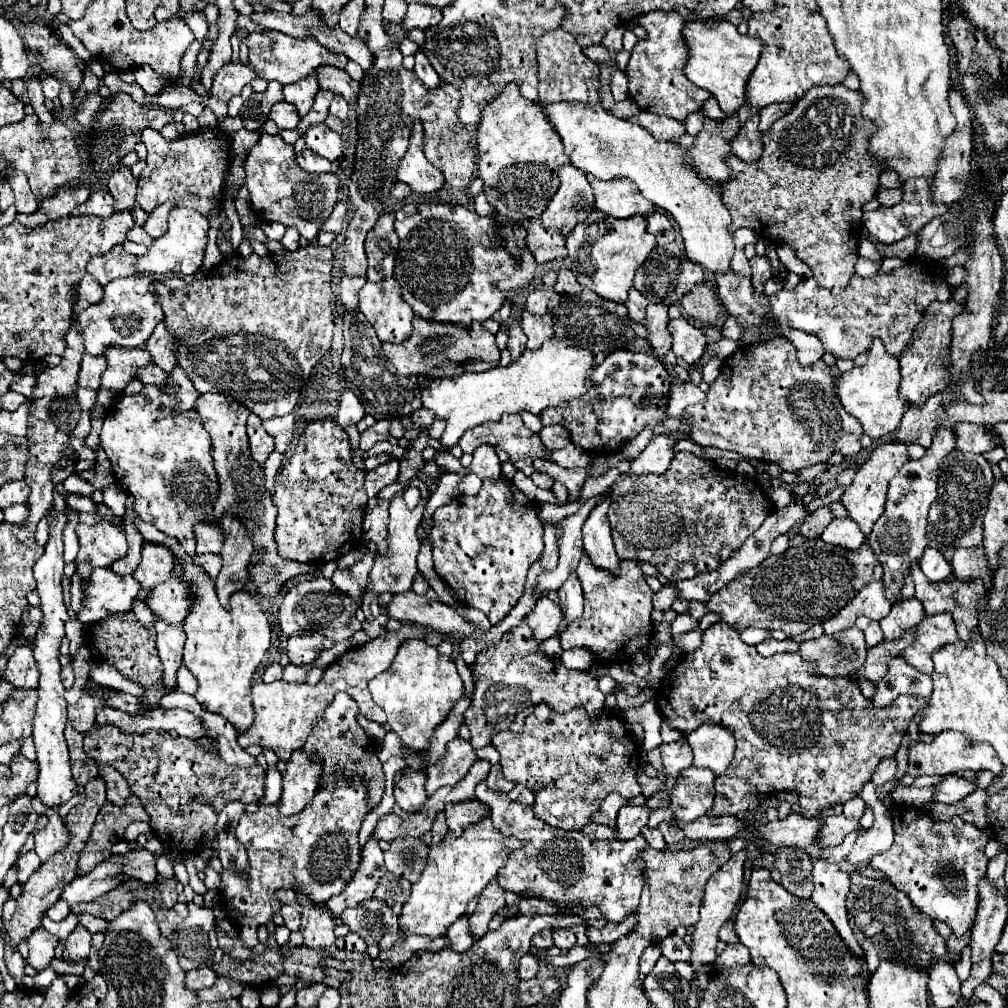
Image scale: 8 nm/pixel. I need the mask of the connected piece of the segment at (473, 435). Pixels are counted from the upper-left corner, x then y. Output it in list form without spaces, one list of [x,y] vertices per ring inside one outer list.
[[[504,414],[498,422],[484,422],[482,426],[468,430],[460,438],[458,446],[463,453],[472,454],[482,442],[492,442],[506,450],[510,454],[510,462],[526,476],[534,472],[534,458],[546,458],[546,448],[538,434],[524,426],[520,414]]]

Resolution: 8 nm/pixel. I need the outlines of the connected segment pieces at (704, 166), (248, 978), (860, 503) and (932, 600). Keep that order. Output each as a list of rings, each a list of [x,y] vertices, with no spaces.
[[[736,114],[722,122],[706,118],[704,130],[696,136],[694,146],[688,150],[700,178],[712,182],[728,182],[734,178],[734,172],[728,168],[728,158],[732,154],[732,142],[738,136],[738,130],[740,122]]]
[[[270,936],[266,942],[266,950],[262,954],[254,954],[246,962],[236,962],[224,954],[222,960],[216,962],[212,968],[218,976],[228,976],[232,980],[248,982],[254,986],[266,986],[270,980],[282,974],[280,946],[276,944],[276,938]]]
[[[882,444],[880,448],[876,448],[866,462],[858,468],[854,482],[846,488],[844,496],[842,496],[842,504],[848,510],[850,518],[860,526],[860,530],[870,536],[874,522],[882,516],[884,512],[884,504],[886,504],[886,492],[888,492],[888,482],[896,476],[896,472],[908,462],[908,450],[904,444]]]
[[[918,564],[912,566],[912,578],[916,586],[916,598],[924,604],[926,614],[952,612],[960,640],[968,642],[970,634],[978,630],[978,606],[980,606],[980,600],[986,596],[986,588],[982,586],[982,582],[958,582],[956,578],[950,582],[928,582]]]

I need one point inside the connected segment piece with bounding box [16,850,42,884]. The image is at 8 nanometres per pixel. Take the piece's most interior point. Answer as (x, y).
(29, 863)

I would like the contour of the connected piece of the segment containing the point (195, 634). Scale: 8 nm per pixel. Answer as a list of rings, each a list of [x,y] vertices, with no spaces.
[[[190,564],[190,578],[186,578],[186,582],[190,584],[190,590],[192,590],[192,604],[190,604],[188,616],[184,620],[186,646],[184,646],[182,662],[186,664],[186,668],[198,680],[198,690],[196,690],[194,696],[196,696],[196,700],[200,702],[200,706],[204,710],[224,716],[238,730],[246,730],[250,726],[250,722],[254,720],[252,698],[250,698],[252,676],[254,676],[256,668],[260,666],[266,650],[270,648],[272,632],[270,632],[268,620],[266,620],[266,614],[260,610],[260,606],[256,602],[256,596],[252,596],[246,590],[240,590],[240,592],[236,592],[232,596],[232,608],[230,610],[222,608],[218,598],[216,598],[214,582],[212,582],[212,578],[208,576],[208,572],[202,566]]]

